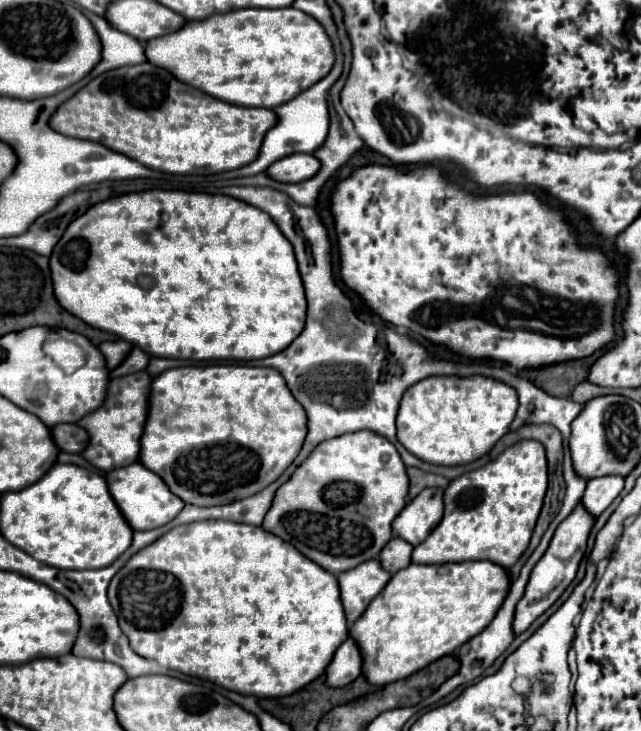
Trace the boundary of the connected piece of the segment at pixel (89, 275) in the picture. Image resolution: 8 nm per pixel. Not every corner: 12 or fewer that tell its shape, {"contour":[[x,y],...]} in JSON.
{"contour":[[126,193],[50,257],[58,303],[152,357],[306,325],[292,245],[226,195]]}

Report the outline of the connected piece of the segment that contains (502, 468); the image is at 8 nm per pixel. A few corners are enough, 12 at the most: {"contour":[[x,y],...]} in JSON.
{"contour":[[522,439],[450,481],[444,517],[412,563],[528,549],[548,489],[540,441]]}

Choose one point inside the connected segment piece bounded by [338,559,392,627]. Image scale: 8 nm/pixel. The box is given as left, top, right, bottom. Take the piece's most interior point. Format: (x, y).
(360, 585)

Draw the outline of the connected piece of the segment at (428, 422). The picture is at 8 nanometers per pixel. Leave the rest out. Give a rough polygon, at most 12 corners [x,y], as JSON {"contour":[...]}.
{"contour":[[428,377],[402,395],[400,443],[464,465],[510,429],[494,377]]}

